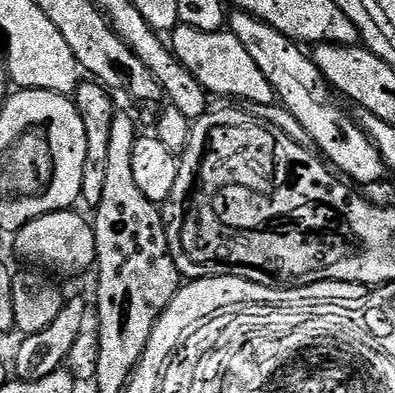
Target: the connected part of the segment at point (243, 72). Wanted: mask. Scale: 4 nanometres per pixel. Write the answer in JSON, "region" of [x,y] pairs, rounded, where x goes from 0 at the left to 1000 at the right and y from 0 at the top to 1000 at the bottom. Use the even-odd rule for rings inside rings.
{"region":[[[448,66],[430,87],[430,125],[458,163],[511,214],[529,242],[608,249],[610,262],[641,257],[686,272],[701,257],[699,229],[663,193],[663,173],[643,163],[633,132],[585,81],[501,81],[501,71]]]}

